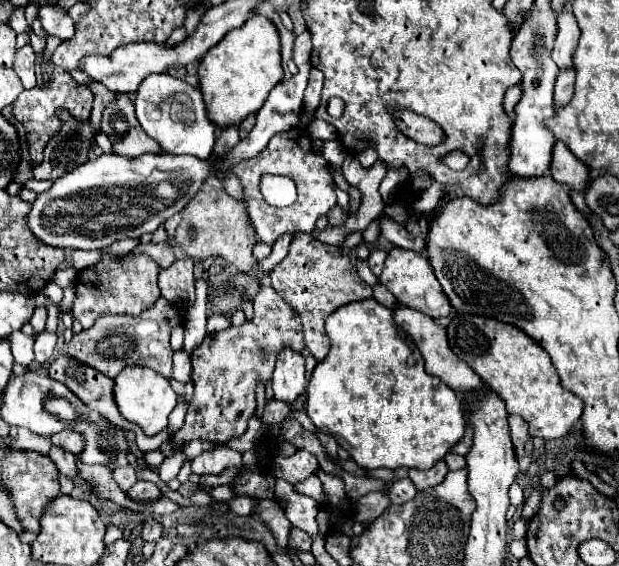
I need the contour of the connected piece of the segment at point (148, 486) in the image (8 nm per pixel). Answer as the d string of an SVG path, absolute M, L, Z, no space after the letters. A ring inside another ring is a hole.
M139 480L131 490L129 490L129 498L133 500L155 500L155 498L161 498L161 490L155 482L145 482L145 480Z

